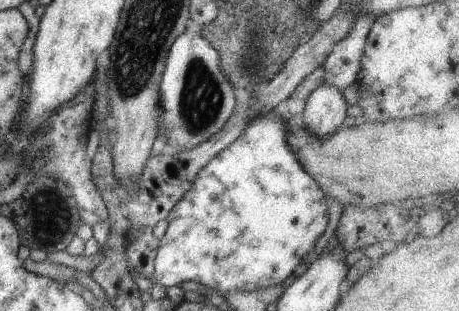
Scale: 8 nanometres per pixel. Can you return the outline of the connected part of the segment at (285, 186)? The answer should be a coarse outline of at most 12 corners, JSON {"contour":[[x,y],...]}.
{"contour":[[257,114],[173,206],[151,278],[285,282],[328,196]]}

